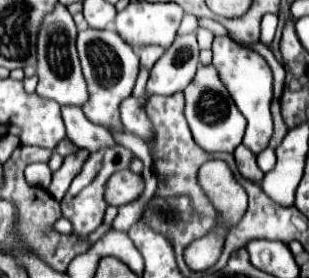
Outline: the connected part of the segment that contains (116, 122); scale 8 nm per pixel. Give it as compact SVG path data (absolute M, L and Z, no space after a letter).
M83 29L77 37L77 51L83 67L83 75L89 89L89 99L83 105L83 113L95 125L101 125L109 131L123 133L123 123L119 117L119 105L131 95L137 73L139 57L137 53L113 31L113 29Z

